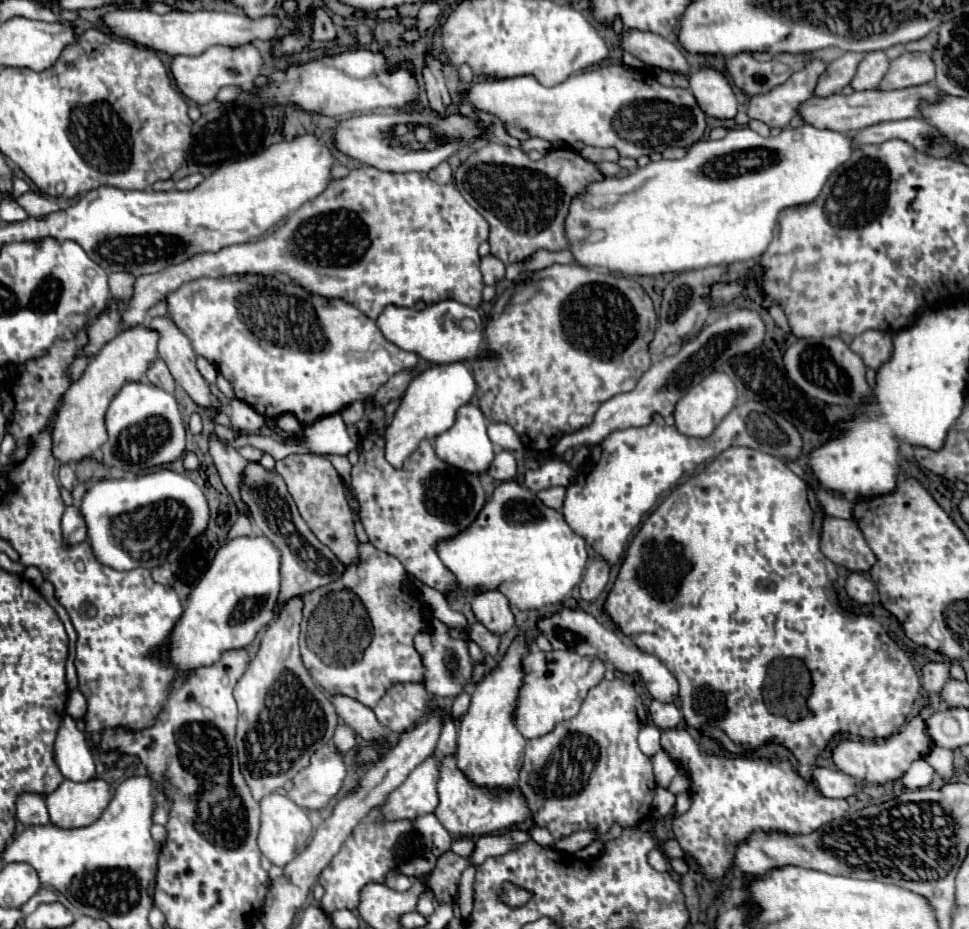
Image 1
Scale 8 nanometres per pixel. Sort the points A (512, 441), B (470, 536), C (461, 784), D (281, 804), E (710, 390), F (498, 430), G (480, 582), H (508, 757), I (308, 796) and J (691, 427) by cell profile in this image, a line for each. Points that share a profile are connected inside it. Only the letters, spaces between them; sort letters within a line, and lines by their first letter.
A F
B G
C
D
E J
H
I

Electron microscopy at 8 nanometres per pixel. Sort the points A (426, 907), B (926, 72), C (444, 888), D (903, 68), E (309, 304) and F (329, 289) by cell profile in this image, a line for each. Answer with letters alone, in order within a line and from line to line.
A
B D
C
E
F

